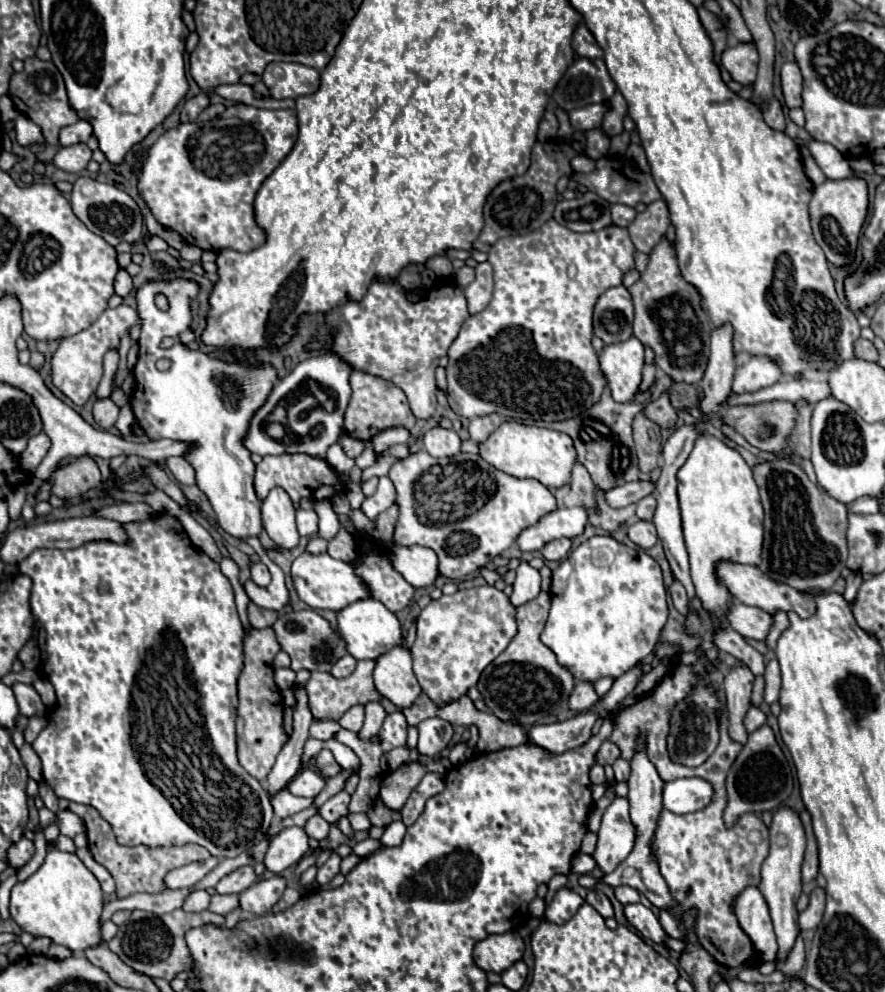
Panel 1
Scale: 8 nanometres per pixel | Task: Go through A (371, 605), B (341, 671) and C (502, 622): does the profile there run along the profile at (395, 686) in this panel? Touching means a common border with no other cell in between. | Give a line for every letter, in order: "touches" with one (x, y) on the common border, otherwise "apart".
A: touches (388, 651)
B: apart
C: touches (414, 672)

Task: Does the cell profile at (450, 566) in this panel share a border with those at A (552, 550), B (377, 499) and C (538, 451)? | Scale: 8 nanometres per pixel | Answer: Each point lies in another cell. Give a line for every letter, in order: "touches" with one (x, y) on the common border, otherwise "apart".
A: apart
B: touches (394, 488)
C: touches (512, 475)

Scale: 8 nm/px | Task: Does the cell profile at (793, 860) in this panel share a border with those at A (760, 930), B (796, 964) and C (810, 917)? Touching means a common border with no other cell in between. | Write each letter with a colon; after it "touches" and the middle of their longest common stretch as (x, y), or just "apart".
A: touches (771, 920)
B: touches (791, 947)
C: touches (798, 924)

